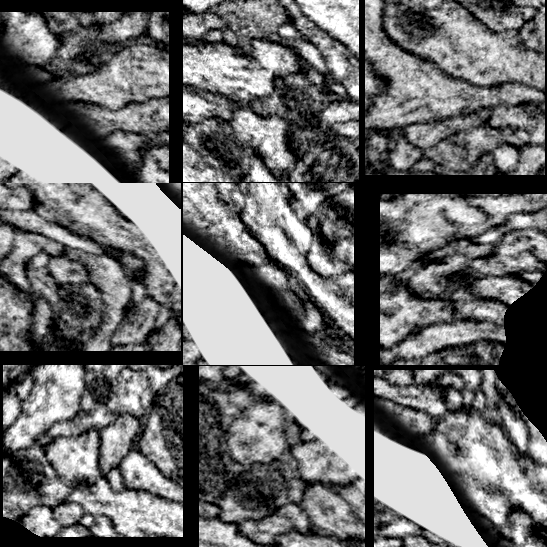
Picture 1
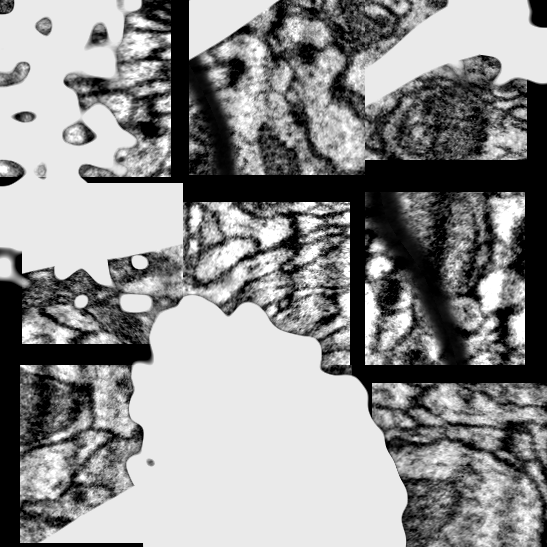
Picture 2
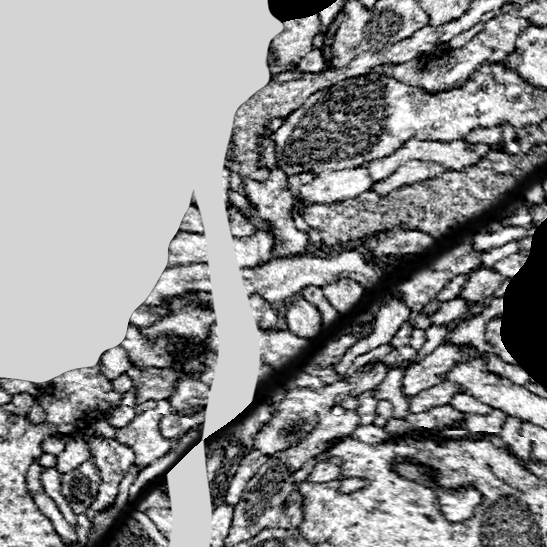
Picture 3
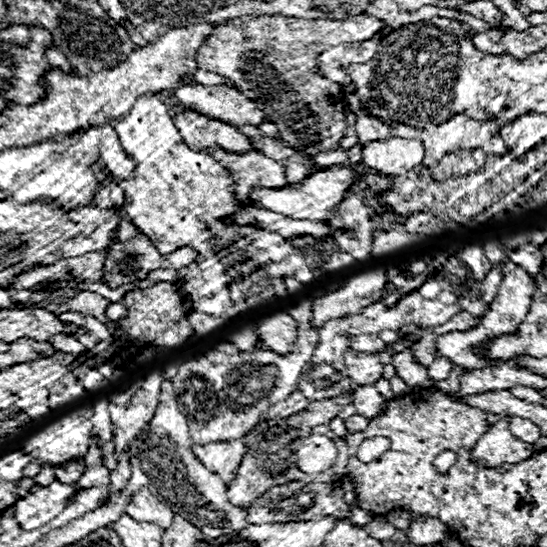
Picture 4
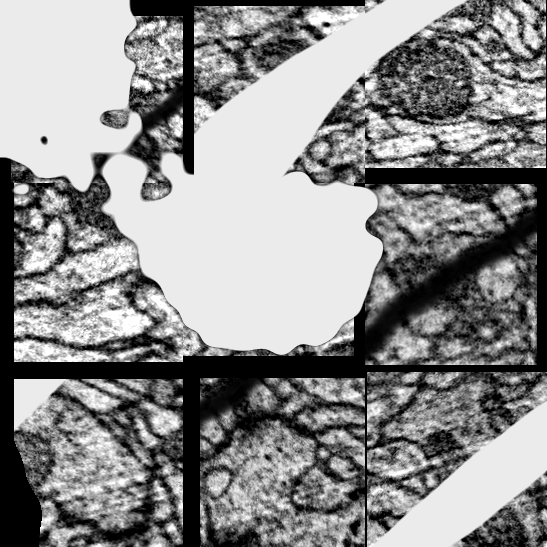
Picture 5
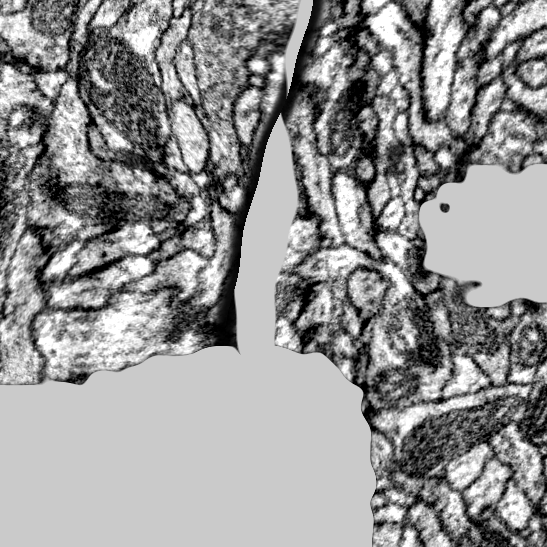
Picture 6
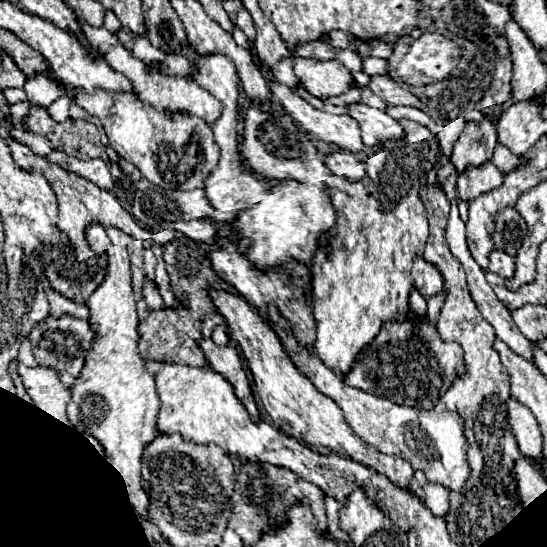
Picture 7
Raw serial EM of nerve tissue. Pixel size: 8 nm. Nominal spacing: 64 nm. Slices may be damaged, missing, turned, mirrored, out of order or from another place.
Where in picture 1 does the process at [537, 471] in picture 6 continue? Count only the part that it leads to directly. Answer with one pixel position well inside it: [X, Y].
[118, 441]

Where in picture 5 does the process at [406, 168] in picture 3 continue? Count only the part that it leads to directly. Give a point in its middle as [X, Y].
[148, 30]

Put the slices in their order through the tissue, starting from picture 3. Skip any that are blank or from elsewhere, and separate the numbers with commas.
3, 6, 4, 5, 2, 7, 1

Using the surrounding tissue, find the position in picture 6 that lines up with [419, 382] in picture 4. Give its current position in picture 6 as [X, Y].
[446, 169]

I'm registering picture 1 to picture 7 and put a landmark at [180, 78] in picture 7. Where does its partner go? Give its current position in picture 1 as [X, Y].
[412, 287]

